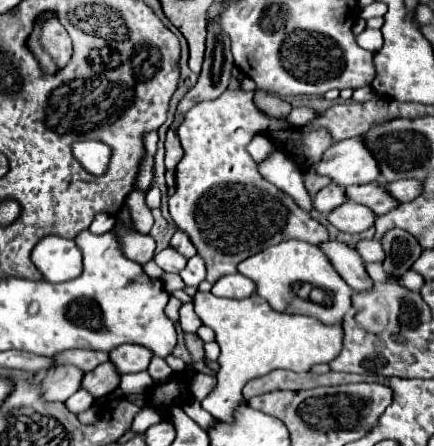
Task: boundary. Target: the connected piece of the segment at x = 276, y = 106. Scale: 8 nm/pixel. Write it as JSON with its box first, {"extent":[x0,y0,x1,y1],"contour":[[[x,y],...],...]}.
{"extent":[254,91,292,117],"contour":[[[256,91],[254,103],[256,103],[256,107],[258,107],[262,113],[266,113],[266,115],[270,115],[270,117],[288,117],[288,113],[290,113],[290,109],[292,109],[288,101],[284,101],[284,99],[278,97],[278,95],[266,93],[266,91]]]}

